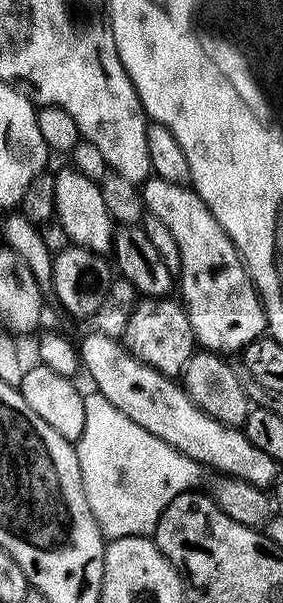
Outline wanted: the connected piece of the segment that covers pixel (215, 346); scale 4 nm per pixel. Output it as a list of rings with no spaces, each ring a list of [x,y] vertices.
[[[150,177],[142,183],[144,207],[169,224],[177,242],[179,268],[177,290],[186,310],[196,343],[204,350],[224,356],[238,355],[253,340],[264,337],[267,313],[251,276],[239,257],[239,249],[221,228],[202,196],[191,186],[169,184],[169,180]]]

